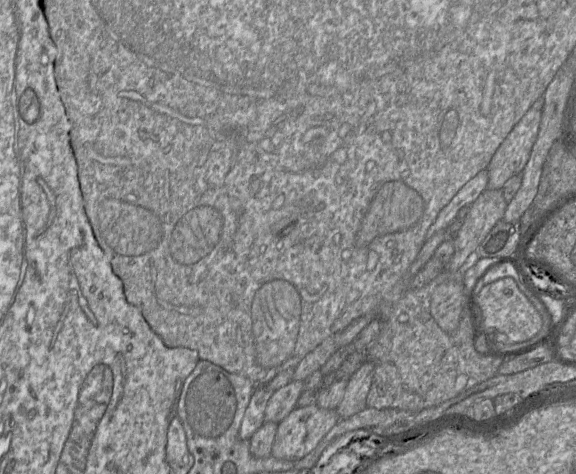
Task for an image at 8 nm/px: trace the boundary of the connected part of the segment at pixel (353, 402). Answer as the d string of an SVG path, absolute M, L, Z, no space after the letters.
M366 359L349 378L344 396L336 411L340 419L348 418L367 407L366 398L374 376L374 364Z

